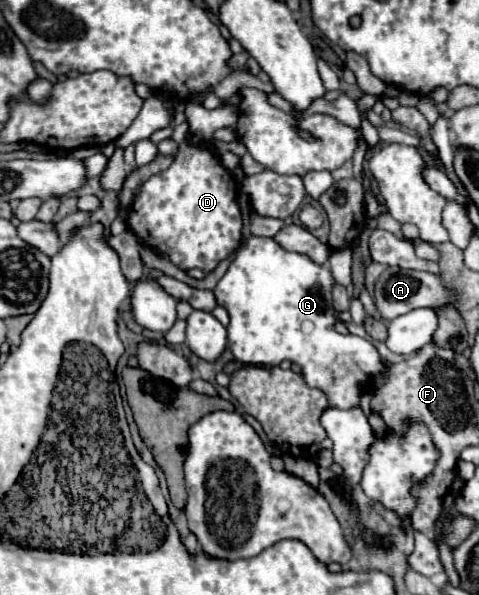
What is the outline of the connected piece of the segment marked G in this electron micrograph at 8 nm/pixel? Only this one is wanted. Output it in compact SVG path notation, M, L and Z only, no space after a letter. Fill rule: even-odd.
M251 236L251 238L247 240L247 246L237 252L235 260L233 260L231 266L227 268L225 276L217 282L217 286L215 286L213 292L215 292L217 304L219 304L219 306L225 306L225 310L229 312L231 322L229 322L229 326L227 326L227 344L229 344L233 356L235 356L239 362L243 362L243 364L279 366L283 360L289 360L289 362L301 366L301 376L303 376L303 380L305 380L305 384L307 384L309 388L319 388L319 390L323 390L323 392L327 394L327 400L329 400L329 406L331 406L331 408L343 408L343 410L347 410L347 408L359 408L363 388L371 382L371 378L375 378L375 376L379 376L379 374L385 372L385 364L383 364L383 360L381 360L381 356L379 356L379 352L377 352L377 348L375 348L369 340L365 340L365 338L349 338L349 334L339 334L339 332L333 328L335 322L337 322L337 314L335 314L333 298L331 298L333 282L335 282L335 280L333 280L331 270L329 270L327 264L315 264L311 258L307 258L307 256L303 256L303 254L287 252L287 250L283 250L273 238L257 238L257 236Z

